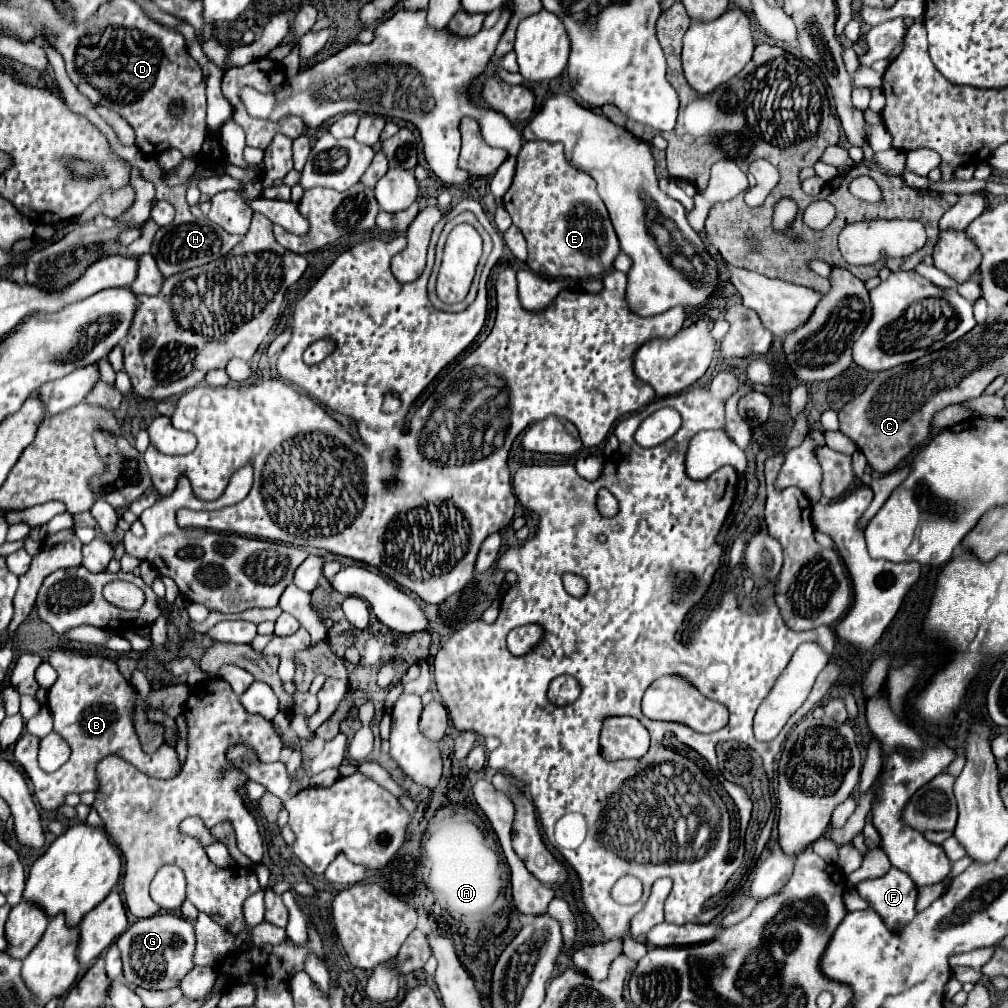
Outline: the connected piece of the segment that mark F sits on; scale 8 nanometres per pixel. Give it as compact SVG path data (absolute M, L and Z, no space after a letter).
M895 867L883 877L861 881L855 889L857 895L883 917L893 933L901 933L901 929L917 915L917 887L907 873Z

